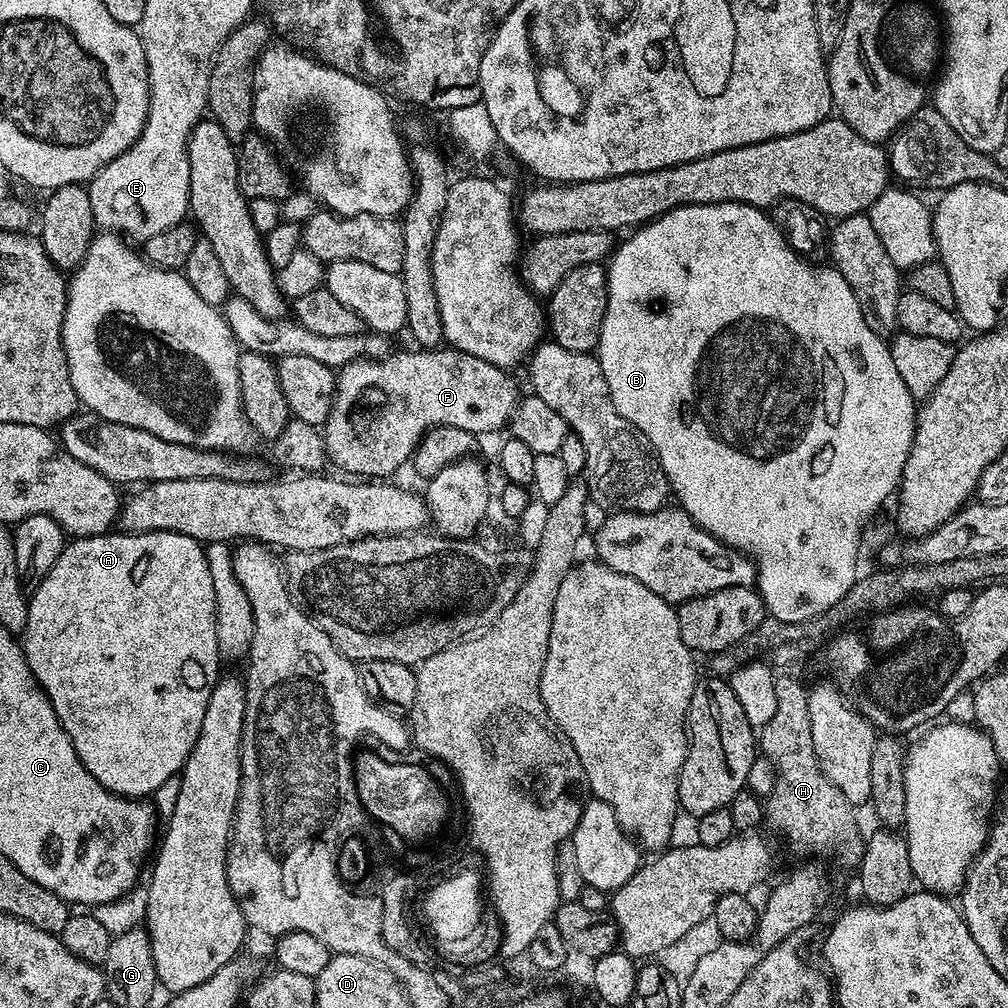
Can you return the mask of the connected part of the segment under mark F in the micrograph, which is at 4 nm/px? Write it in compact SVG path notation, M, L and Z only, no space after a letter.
M451 346L439 350L415 351L393 351L383 359L355 360L339 369L332 409L328 420L322 425L322 435L327 459L344 471L341 473L356 478L392 478L403 464L405 467L411 461L420 439L431 428L445 424L458 426L458 430L481 434L496 432L511 420L518 403L516 380L512 377L515 375Z

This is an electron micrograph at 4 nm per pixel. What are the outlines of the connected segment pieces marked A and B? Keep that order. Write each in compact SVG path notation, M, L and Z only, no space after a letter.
M137 532L135 534L105 534L102 536L81 536L65 543L58 562L50 566L50 574L36 585L28 601L28 621L22 633L24 657L52 704L54 714L66 730L82 766L119 796L148 798L166 782L166 778L177 775L183 769L188 756L198 742L202 730L202 718L206 718L206 706L210 702L212 687L221 675L222 657L216 633L216 599L214 581L210 578L208 553L205 545L186 534L173 532Z
M726 202L725 204L681 204L680 207L662 214L657 220L650 220L647 224L637 227L631 233L629 240L619 241L618 247L613 251L606 264L608 276L608 301L606 302L606 314L600 327L600 347L598 349L598 359L601 364L602 373L605 374L606 383L610 388L610 398L617 408L618 414L626 418L626 421L633 423L646 436L656 452L657 458L661 462L662 470L665 471L669 480L671 495L675 503L684 509L684 513L692 519L702 530L706 530L714 538L721 540L730 548L737 548L752 559L756 566L755 587L764 600L767 615L774 620L782 622L806 622L816 616L821 616L838 598L854 586L858 579L856 572L856 555L860 552L860 535L864 532L864 527L868 524L868 519L883 506L888 500L888 495L895 493L900 487L902 470L906 466L906 458L912 449L912 439L916 433L916 409L917 401L913 400L910 390L906 390L906 382L902 382L902 377L898 374L894 366L894 358L889 341L883 336L879 336L862 318L862 310L859 309L859 300L851 290L850 283L846 282L839 269L833 266L816 266L811 268L806 261L800 260L801 253L797 249L790 247L787 238L780 233L780 227L776 225L775 219L765 209L755 208L749 204L735 204Z

